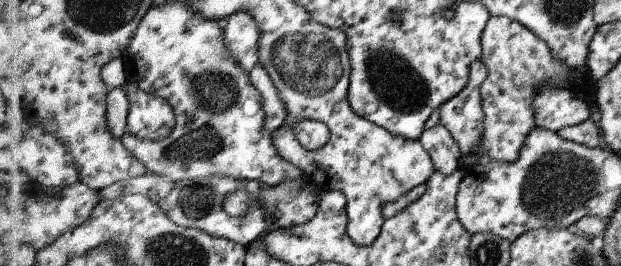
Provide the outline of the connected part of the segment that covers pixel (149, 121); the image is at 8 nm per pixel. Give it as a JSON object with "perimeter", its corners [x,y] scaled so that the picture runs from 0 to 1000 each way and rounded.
{"perimeter":[[[224,308],[201,323],[213,383],[206,496],[229,526],[266,530],[277,508],[287,444],[279,395],[262,365],[232,342]]]}

